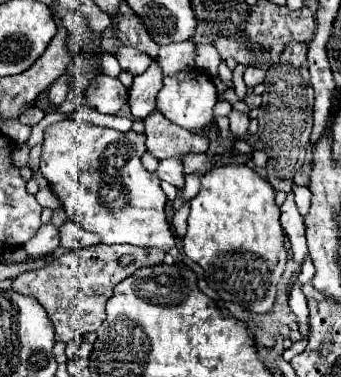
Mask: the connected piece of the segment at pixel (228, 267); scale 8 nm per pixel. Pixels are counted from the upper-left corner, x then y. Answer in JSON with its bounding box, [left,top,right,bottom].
[182,165,286,315]

